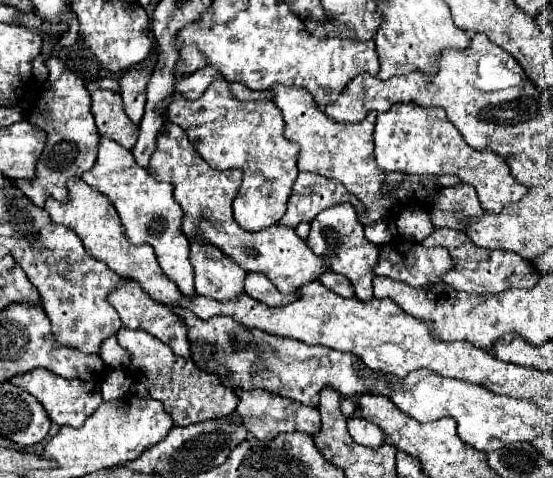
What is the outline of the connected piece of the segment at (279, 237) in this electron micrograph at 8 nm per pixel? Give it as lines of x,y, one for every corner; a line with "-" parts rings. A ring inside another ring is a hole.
166,122
160,128
150,170
154,178
174,186
174,198
184,210
182,232
188,238
202,238
220,248
224,254
232,256
234,262
246,272
260,272
268,276
282,294
296,292
302,284
316,280
328,270
326,260
318,258
294,228
274,224
262,232
242,230
232,216
232,200
240,190
242,170
216,170
208,166
208,162
202,160
202,156
188,142
180,126

